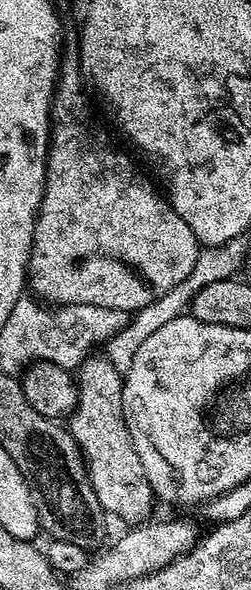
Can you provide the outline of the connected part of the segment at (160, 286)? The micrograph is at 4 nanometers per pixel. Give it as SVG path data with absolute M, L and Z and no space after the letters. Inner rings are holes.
M67 55L60 60L57 90L49 106L45 188L33 229L27 287L45 305L78 303L134 313L169 293L179 281L186 280L202 246L191 225L175 213L158 184L153 184L123 152L117 151L108 133L97 124L93 107L85 96L86 84L78 56Z

